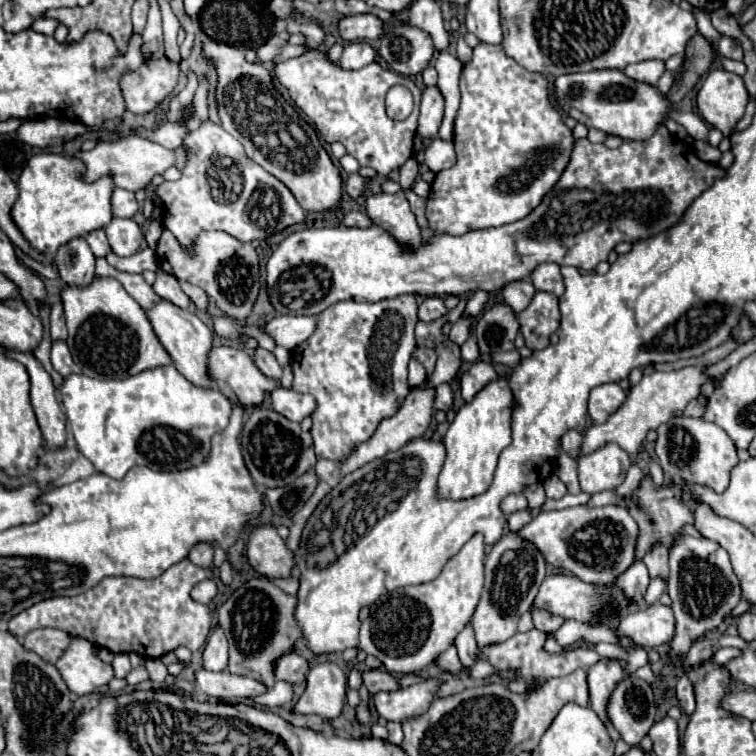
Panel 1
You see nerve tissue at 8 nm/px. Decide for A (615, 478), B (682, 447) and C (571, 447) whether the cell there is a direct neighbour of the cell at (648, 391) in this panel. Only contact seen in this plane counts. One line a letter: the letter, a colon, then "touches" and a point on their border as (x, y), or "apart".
A: touches (609, 443)
B: touches (668, 420)
C: touches (581, 443)

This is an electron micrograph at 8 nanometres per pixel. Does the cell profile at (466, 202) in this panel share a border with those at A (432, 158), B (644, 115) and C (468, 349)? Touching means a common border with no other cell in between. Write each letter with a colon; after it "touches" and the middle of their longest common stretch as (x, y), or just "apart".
A: touches (455, 160)
B: touches (557, 107)
C: apart

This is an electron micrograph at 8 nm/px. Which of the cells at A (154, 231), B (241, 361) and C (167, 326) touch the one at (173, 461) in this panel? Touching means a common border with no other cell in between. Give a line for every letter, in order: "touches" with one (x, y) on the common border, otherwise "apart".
A: apart
B: touches (222, 393)
C: touches (188, 379)

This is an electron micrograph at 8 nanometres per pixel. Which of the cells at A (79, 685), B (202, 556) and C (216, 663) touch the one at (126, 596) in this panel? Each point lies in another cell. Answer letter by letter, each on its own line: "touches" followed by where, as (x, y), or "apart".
A: touches (86, 639)
B: touches (197, 565)
C: touches (207, 637)

